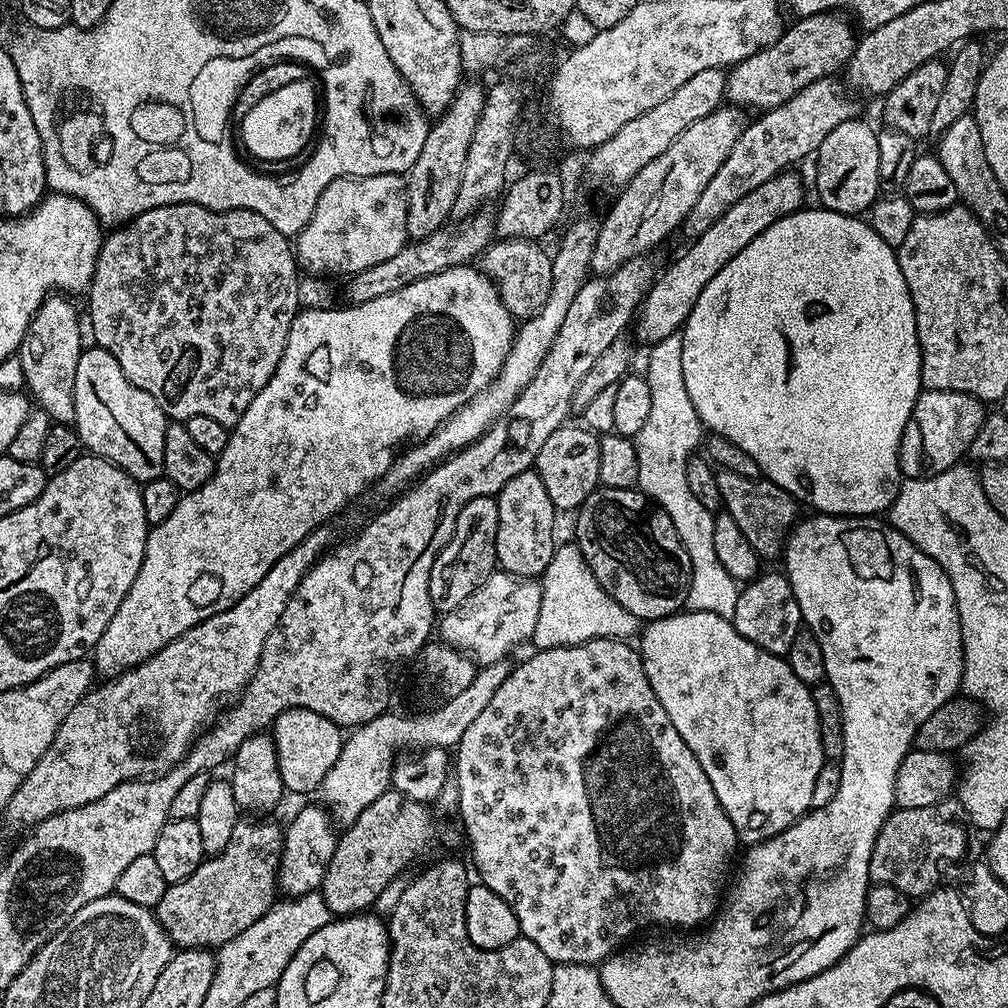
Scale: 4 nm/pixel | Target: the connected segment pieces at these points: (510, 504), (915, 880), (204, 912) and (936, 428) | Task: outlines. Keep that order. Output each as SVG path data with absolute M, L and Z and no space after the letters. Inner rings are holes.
M529 470L510 478L496 497L498 506L498 538L496 563L511 576L543 576L550 558L558 546L556 540L557 505L553 504L544 477L539 471Z
M896 808L880 828L870 860L870 877L875 883L894 886L910 898L935 892L940 880L939 864L956 860L964 852L964 828L949 824L931 808Z
M241 818L234 826L234 835L226 850L209 855L186 878L177 884L169 884L162 898L156 903L154 915L164 928L164 933L177 949L207 948L219 950L223 944L230 942L246 926L254 926L262 914L272 909L278 900L278 877L280 874L280 859L284 845L284 828L271 824L268 818Z
M933 388L921 391L902 434L901 473L917 481L927 476L941 476L946 469L957 467L963 461L960 459L968 456L968 447L974 442L974 434L978 434L985 415L985 401L977 396Z

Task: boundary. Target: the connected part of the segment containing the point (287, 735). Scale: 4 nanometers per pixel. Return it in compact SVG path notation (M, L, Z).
M291 708L278 714L275 724L270 729L270 735L276 742L278 770L289 793L315 793L322 778L326 778L326 773L330 771L330 766L338 762L338 754L345 741L339 724L330 722L330 718L322 718L322 714L314 714L314 710L305 708Z

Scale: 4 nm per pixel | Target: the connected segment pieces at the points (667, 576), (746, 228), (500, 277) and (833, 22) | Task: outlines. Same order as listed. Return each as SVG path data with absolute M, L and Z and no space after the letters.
M600 486L595 492L589 492L577 512L580 513L576 516L575 547L584 555L585 562L602 590L606 590L606 594L614 598L617 609L624 611L625 608L629 617L647 622L673 616L687 605L688 591L692 589L692 563L666 510L659 508L649 496L636 488Z
M796 170L780 172L770 182L762 182L758 190L750 190L746 198L738 198L706 234L702 234L696 240L691 241L688 249L665 270L657 275L652 281L652 287L644 295L643 301L635 313L634 329L636 328L635 339L644 342L646 346L651 346L675 335L690 318L690 310L694 310L694 302L698 302L698 294L706 290L706 282L742 250L742 246L750 246L766 226L774 226L783 216L790 215L791 212L799 212L805 207L804 184L800 181L800 176Z
M523 238L497 239L484 250L480 266L496 285L500 301L515 319L525 320L536 316L549 297L553 284L552 259L537 241Z
M835 11L819 12L813 16L801 16L795 22L796 25L785 27L784 32L770 46L766 46L758 54L746 58L741 64L735 65L727 73L728 86L726 96L733 105L745 110L767 110L782 106L795 94L802 91L806 86L814 82L831 77L832 72L836 72L847 65L848 60L854 54L857 33L852 33L852 28L848 25L849 17L844 14L837 14Z

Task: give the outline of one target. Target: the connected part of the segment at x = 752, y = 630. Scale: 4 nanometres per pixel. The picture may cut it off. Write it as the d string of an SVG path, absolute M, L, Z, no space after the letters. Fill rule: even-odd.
M783 571L764 574L757 575L740 588L738 606L734 606L730 619L738 634L754 642L754 646L775 656L787 657L790 646L794 646L794 638L802 630L798 598L794 598L794 590Z

